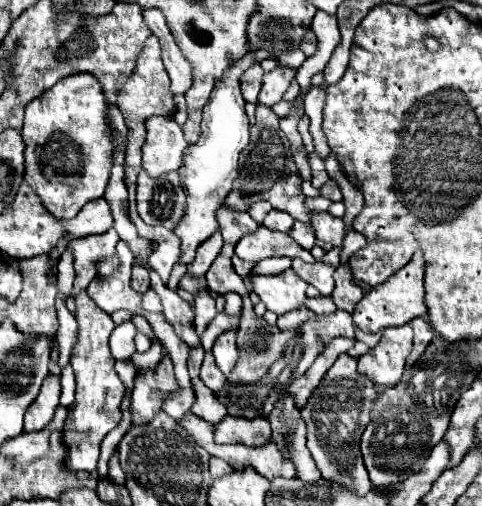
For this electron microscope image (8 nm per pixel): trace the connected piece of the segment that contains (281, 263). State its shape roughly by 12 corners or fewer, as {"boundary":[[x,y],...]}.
{"boundary":[[265,258],[253,268],[257,274],[281,274],[291,258]]}

